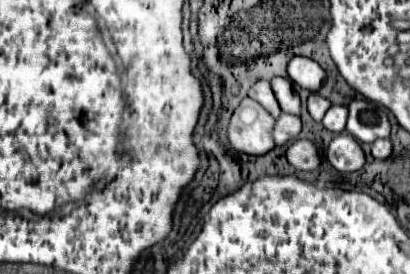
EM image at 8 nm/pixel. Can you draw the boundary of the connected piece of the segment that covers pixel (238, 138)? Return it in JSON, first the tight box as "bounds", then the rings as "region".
{"bounds":[228,97,276,155],"region":[[[246,97],[240,107],[234,111],[228,137],[230,145],[236,151],[248,153],[248,155],[264,155],[274,149],[272,129],[276,121],[270,117],[262,105],[258,105],[254,99]]]}

